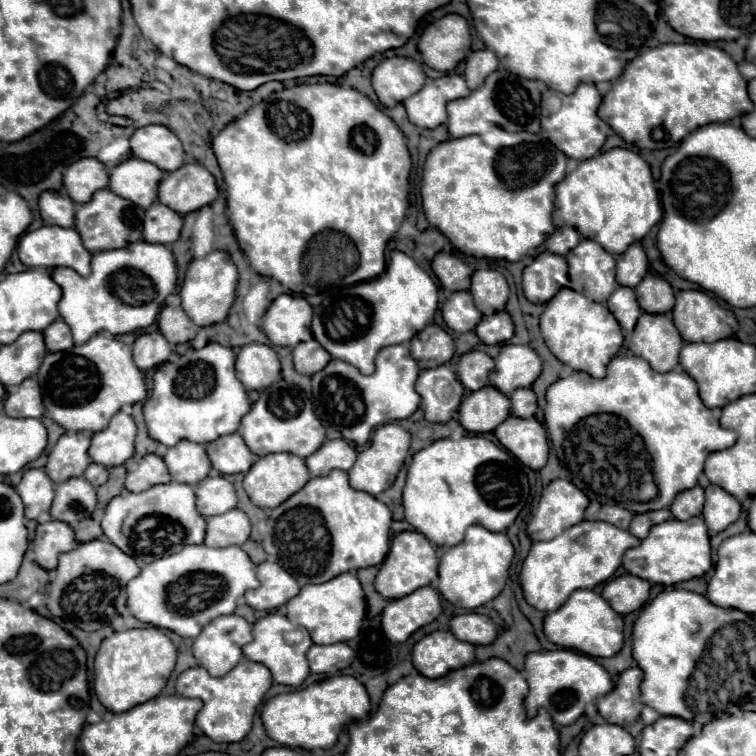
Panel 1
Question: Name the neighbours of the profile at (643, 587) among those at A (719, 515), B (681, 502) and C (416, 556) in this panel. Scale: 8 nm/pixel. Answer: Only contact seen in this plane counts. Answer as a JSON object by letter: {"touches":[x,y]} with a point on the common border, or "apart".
{"A":"apart","B":"apart","C":"apart"}

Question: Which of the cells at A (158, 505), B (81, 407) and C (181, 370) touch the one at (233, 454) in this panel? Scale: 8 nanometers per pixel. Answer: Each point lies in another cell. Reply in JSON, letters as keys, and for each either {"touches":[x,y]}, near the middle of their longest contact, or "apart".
{"A":"apart","B":"apart","C":{"touches":[221,435]}}

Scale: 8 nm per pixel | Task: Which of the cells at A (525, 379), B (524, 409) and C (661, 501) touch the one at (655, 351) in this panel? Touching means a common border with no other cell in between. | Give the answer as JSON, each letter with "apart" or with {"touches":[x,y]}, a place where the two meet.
{"A":"apart","B":"apart","C":{"touches":[650,365]}}

